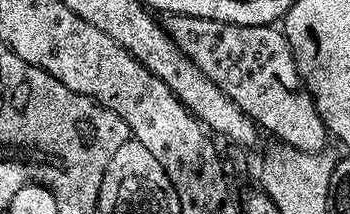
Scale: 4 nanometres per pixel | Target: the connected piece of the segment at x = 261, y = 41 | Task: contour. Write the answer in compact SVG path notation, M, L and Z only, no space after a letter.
M168 16L165 21L168 35L177 47L204 75L221 89L229 100L237 105L241 112L250 117L260 130L272 133L276 142L285 144L302 153L316 155L324 152L329 134L327 125L315 106L307 82L299 74L299 65L295 62L295 52L282 28L272 26L235 26L229 23L214 22L213 19L201 19L181 16Z

